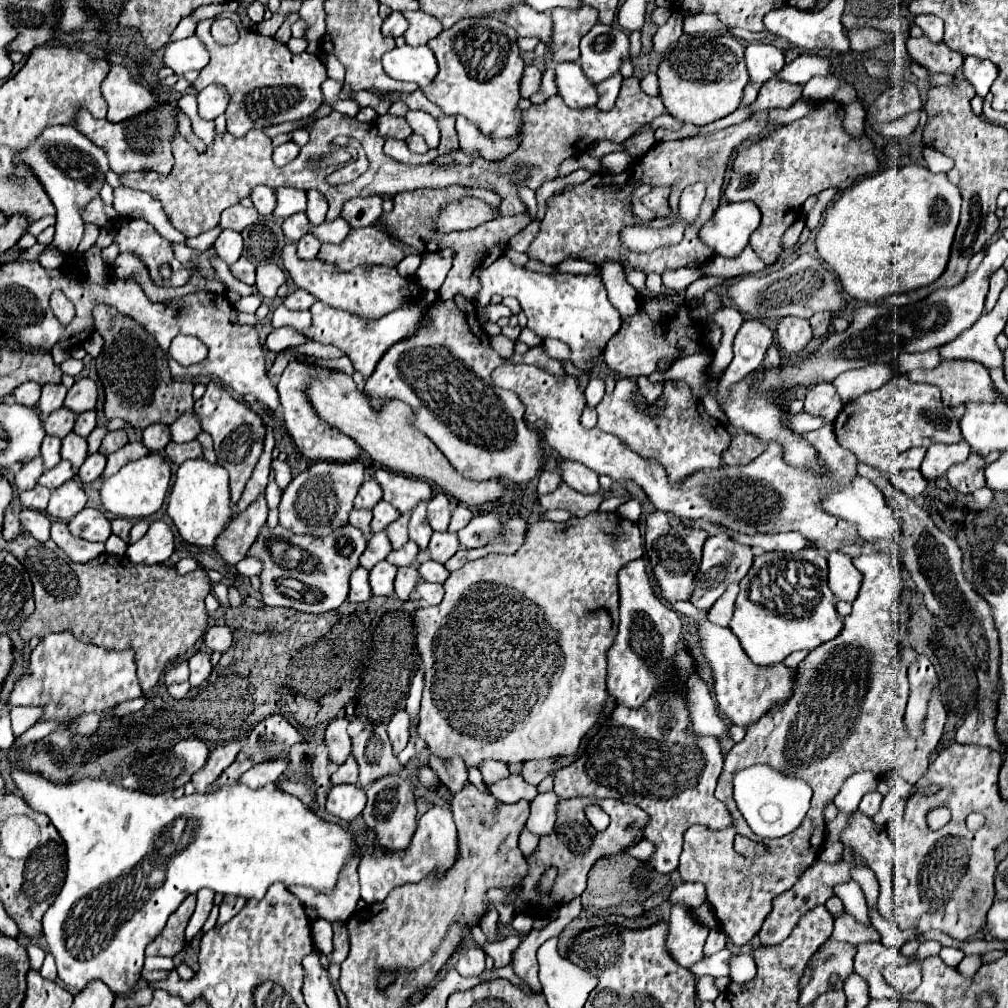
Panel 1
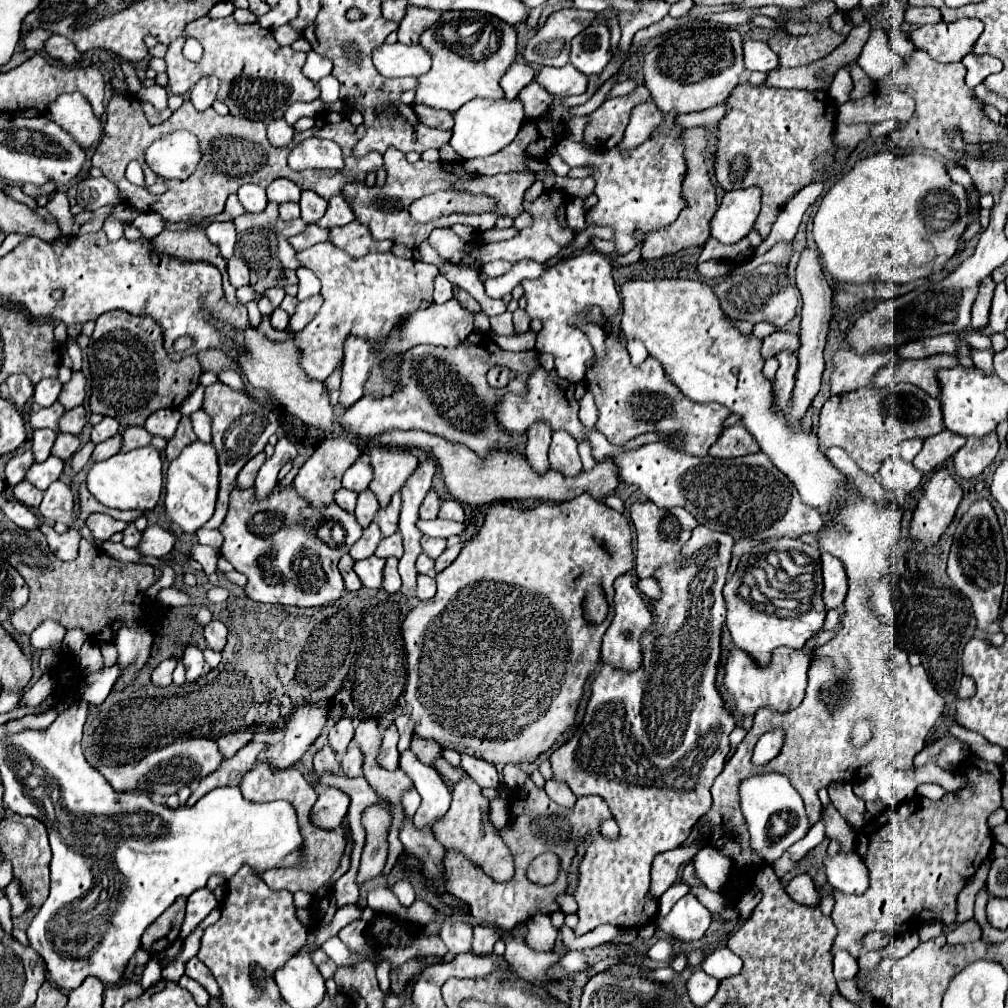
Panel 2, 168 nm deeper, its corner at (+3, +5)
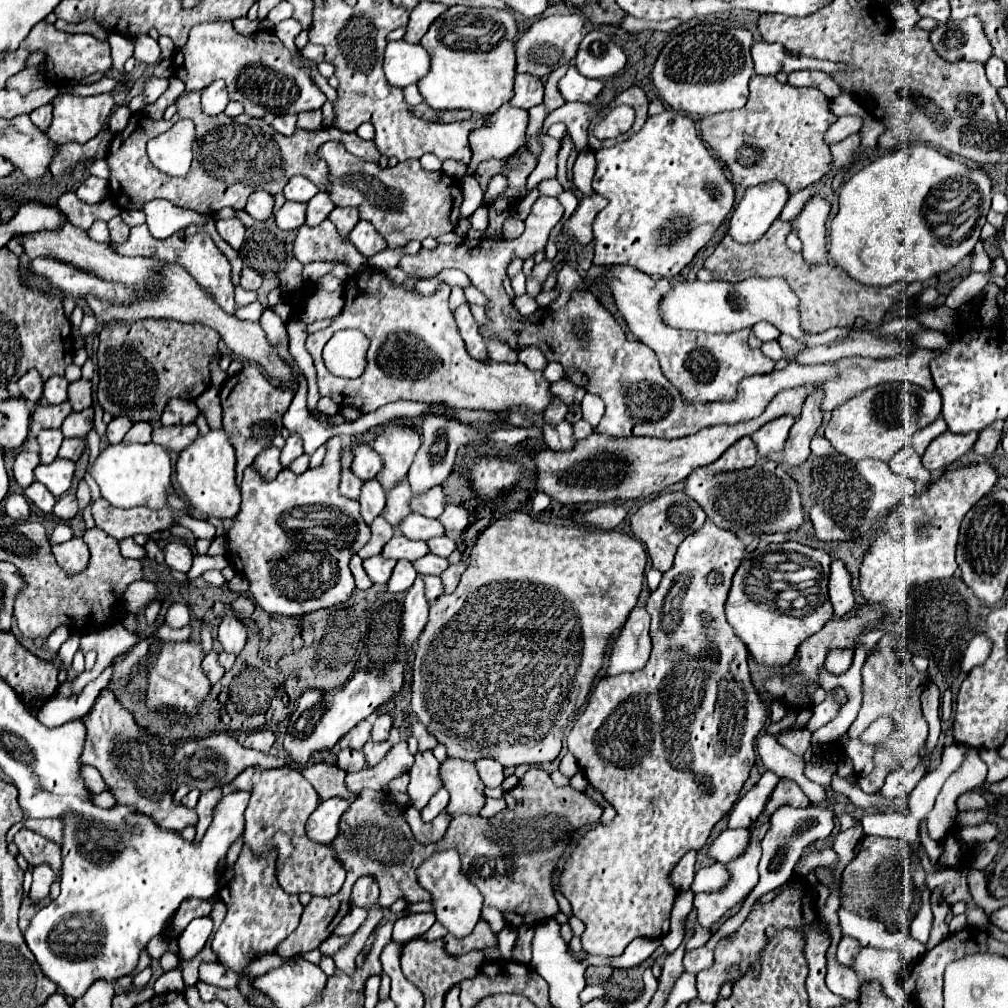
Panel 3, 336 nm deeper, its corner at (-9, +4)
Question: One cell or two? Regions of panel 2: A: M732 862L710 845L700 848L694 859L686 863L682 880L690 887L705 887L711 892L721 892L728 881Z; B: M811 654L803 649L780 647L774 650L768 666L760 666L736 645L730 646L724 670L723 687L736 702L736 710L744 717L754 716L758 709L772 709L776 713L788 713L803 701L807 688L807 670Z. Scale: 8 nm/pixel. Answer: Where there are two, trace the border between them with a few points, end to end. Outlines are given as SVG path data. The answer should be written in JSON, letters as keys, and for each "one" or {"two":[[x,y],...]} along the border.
{"A":{"two":[[693,860],[695,875],[704,886]]},"B":"one"}

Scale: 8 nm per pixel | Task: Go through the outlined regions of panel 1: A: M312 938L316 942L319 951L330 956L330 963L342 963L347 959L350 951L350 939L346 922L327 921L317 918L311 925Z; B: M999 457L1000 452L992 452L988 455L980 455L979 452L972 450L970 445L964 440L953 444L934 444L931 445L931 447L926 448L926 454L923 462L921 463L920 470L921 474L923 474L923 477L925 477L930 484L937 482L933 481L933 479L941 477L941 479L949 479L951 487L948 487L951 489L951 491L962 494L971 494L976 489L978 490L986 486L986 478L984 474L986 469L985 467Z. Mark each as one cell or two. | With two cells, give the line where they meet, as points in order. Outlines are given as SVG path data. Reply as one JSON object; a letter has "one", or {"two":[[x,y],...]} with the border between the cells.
{"A":{"two":[[332,924],[333,950],[330,955]]},"B":{"two":[[972,450],[965,460],[952,465],[946,471],[944,478]]}}

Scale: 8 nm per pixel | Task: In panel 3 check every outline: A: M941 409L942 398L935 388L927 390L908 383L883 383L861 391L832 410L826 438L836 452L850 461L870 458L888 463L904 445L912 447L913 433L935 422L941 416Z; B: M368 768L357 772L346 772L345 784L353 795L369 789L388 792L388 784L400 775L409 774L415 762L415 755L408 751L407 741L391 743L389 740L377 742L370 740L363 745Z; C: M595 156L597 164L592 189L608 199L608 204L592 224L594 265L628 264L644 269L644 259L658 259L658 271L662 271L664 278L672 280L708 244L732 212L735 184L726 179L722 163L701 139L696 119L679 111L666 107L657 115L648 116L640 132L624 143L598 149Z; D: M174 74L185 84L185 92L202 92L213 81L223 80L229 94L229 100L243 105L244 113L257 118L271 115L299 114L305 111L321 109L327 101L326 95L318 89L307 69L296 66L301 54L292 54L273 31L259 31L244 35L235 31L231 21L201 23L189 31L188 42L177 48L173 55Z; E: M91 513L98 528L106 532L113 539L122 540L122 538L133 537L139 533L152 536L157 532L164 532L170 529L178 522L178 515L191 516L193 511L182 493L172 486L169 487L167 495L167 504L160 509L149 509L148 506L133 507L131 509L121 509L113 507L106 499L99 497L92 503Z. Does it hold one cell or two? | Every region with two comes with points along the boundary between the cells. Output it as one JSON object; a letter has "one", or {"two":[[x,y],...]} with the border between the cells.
{"A":"one","B":{"two":[[393,745],[378,762],[369,766]]},"C":"one","D":"one","E":"one"}

